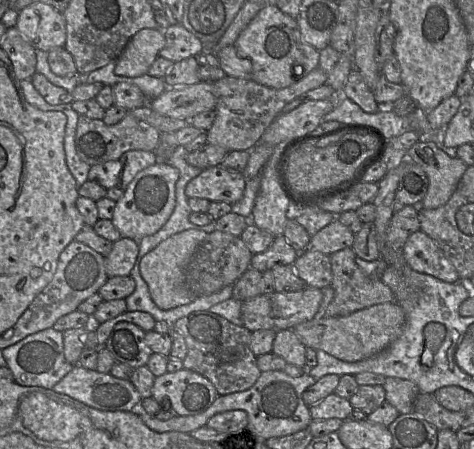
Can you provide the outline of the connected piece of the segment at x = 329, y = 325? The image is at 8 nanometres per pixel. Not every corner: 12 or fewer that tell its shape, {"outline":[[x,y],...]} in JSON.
{"outline":[[396,302],[292,330],[306,346],[360,361],[386,349],[406,318]]}

